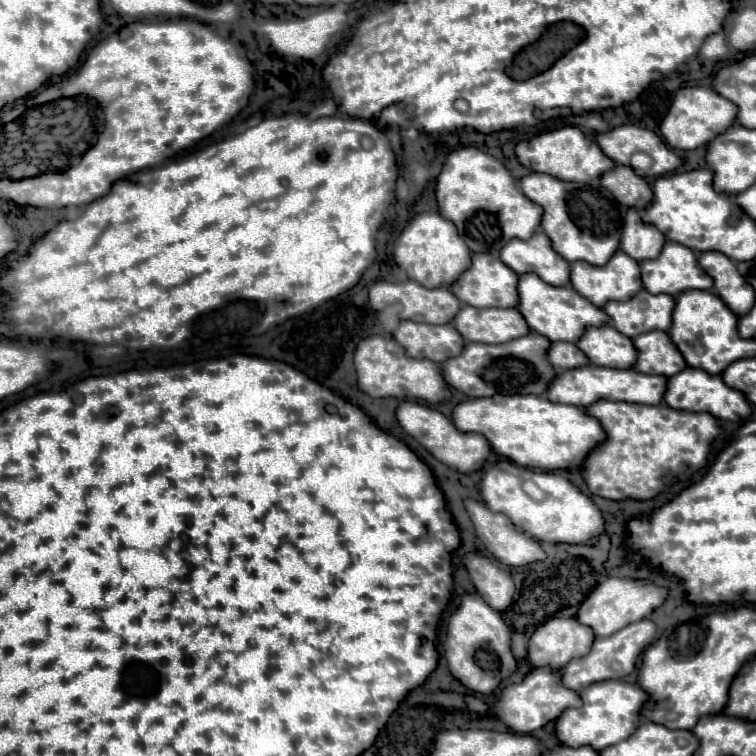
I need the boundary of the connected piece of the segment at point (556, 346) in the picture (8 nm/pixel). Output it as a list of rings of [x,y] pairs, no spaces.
[[[551,342],[549,350],[547,350],[547,360],[549,360],[549,364],[553,364],[555,368],[561,368],[561,370],[579,368],[579,366],[589,364],[587,356],[571,342]]]

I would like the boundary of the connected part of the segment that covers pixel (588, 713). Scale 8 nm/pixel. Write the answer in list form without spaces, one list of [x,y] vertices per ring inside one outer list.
[[[607,680],[593,686],[585,686],[577,694],[581,696],[583,706],[565,710],[555,722],[555,732],[559,742],[571,748],[591,746],[595,750],[603,750],[605,746],[629,738],[629,734],[633,734],[633,730],[637,728],[639,710],[647,700],[647,694],[639,688],[639,684],[629,684],[623,680]]]

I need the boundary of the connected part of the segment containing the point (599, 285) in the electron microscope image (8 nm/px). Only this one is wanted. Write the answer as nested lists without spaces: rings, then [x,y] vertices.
[[[617,250],[605,266],[589,266],[587,262],[573,262],[571,264],[571,286],[593,306],[603,308],[605,302],[609,300],[625,300],[637,294],[637,290],[641,290],[639,264],[621,250]]]

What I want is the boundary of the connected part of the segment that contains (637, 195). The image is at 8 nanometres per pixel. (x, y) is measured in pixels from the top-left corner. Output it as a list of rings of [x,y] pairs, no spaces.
[[[613,166],[613,170],[601,176],[601,184],[617,198],[617,202],[629,208],[645,208],[653,198],[649,182],[637,176],[629,166]]]

